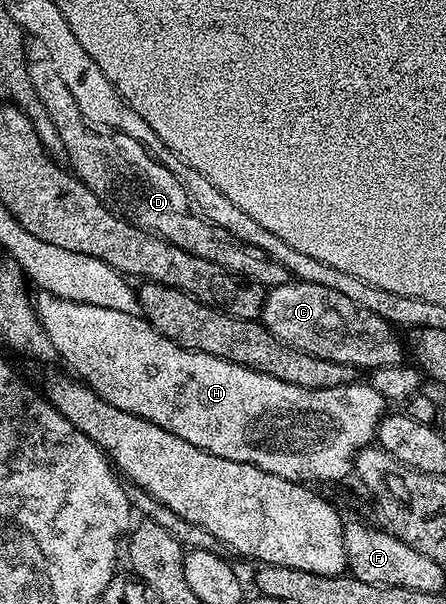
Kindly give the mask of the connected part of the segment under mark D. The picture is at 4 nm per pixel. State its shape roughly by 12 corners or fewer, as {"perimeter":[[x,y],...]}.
{"perimeter":[[44,74],[32,90],[63,153],[113,214],[262,287],[269,254],[211,226],[181,179],[98,136]]}

